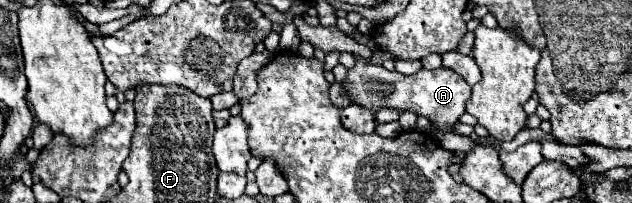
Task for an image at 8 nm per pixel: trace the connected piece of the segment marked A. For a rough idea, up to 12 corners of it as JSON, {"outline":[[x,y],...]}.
{"outline":[[356,59],[340,85],[376,113],[412,111],[436,143],[468,153],[454,131],[470,85],[440,67],[414,75]]}

